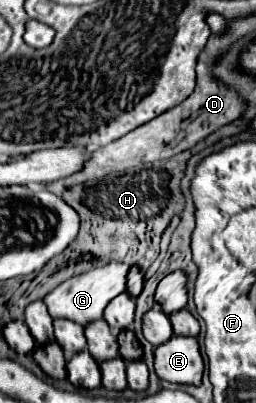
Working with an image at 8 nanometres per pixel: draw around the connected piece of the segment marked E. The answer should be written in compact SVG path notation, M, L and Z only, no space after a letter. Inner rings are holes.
M172 335L154 351L154 369L162 381L178 385L200 385L204 363L194 337Z

